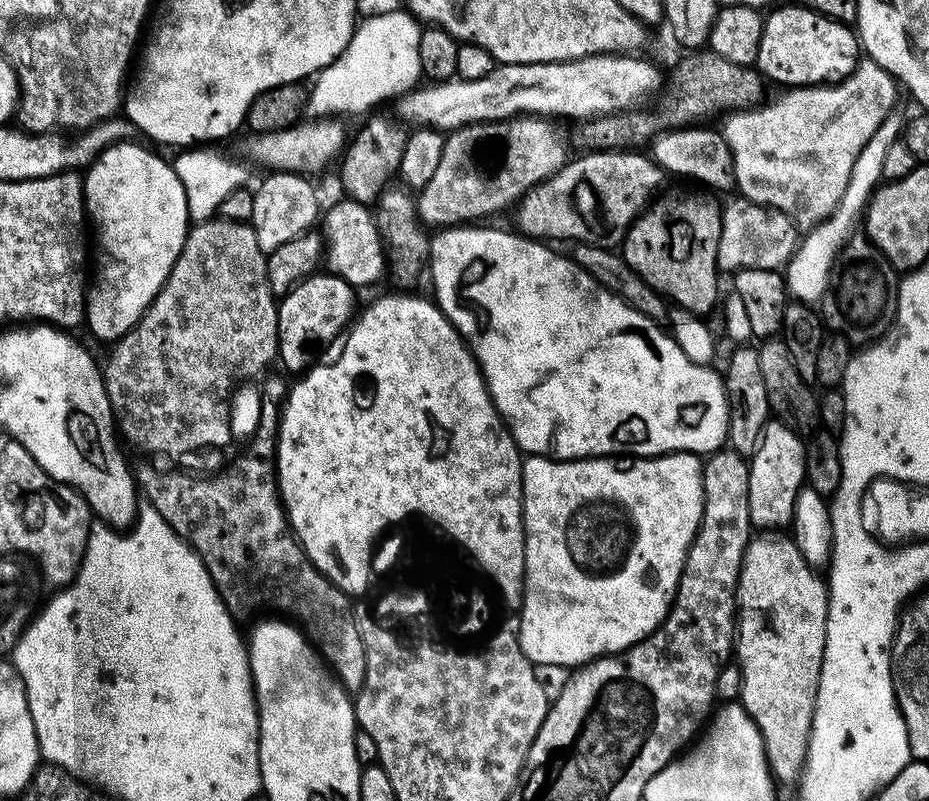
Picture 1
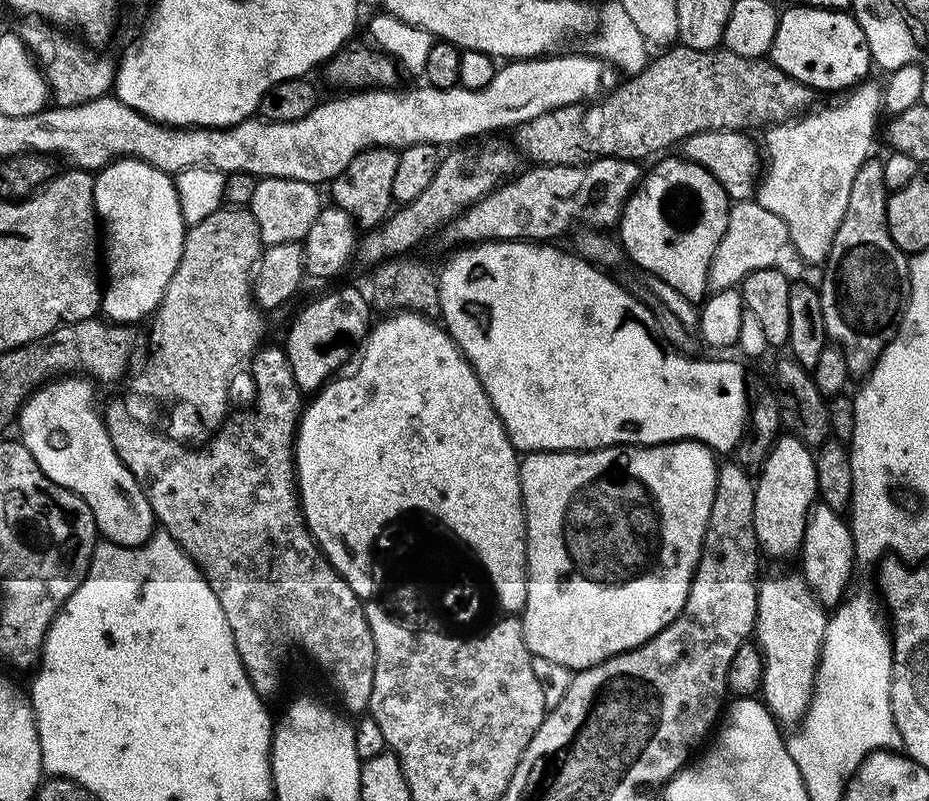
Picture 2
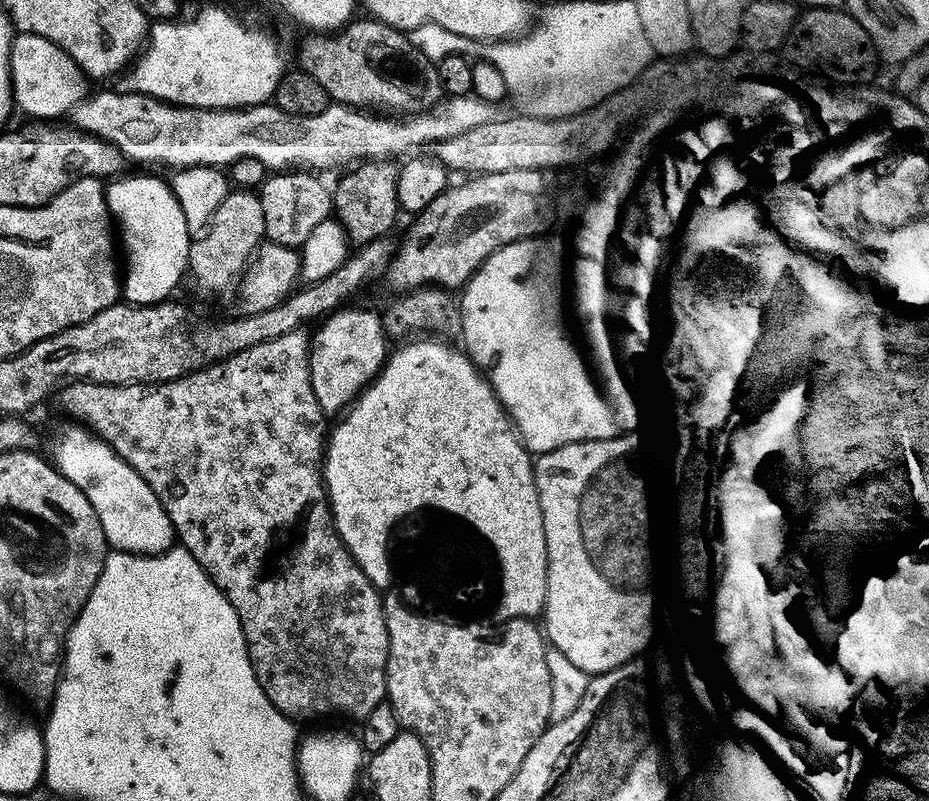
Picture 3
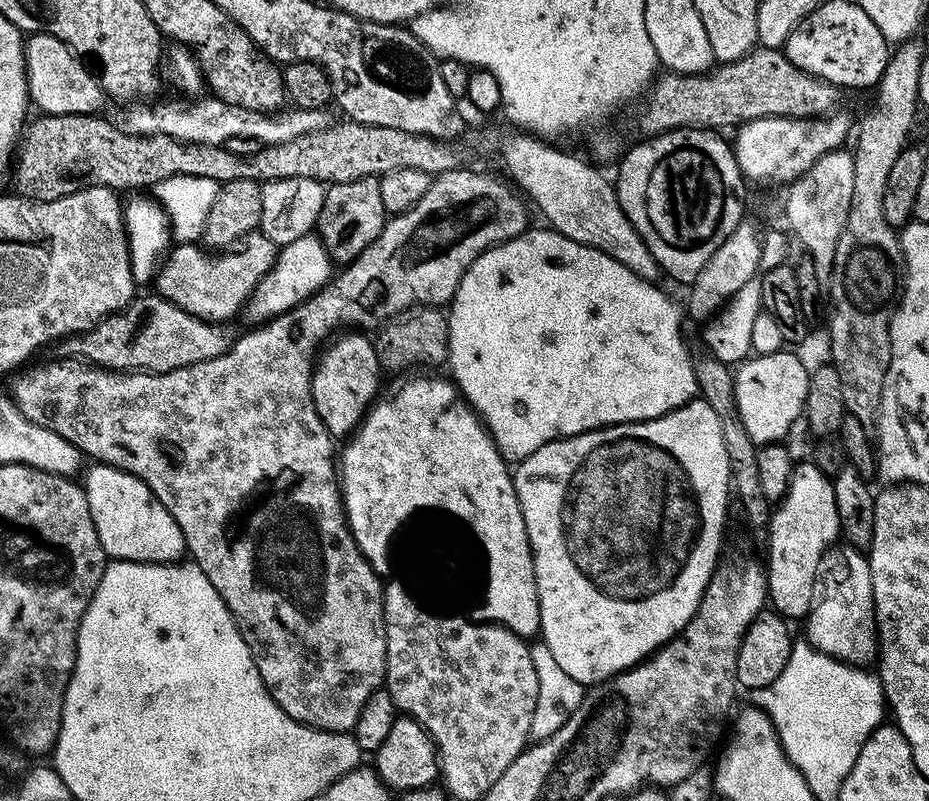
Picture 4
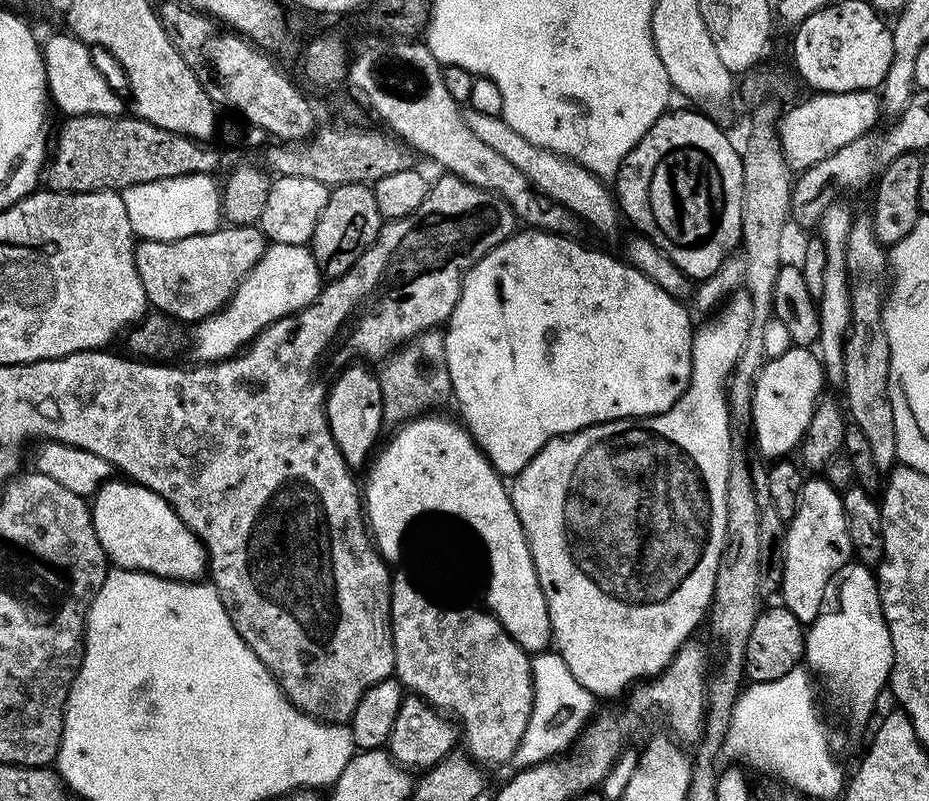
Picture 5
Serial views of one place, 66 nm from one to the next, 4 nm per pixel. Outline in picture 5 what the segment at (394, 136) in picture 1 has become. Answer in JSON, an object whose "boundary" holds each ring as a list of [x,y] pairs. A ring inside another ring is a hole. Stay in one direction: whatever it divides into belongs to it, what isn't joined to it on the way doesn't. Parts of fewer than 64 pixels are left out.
{"boundary":[[[335,185],[329,191],[326,206],[322,206],[322,214],[318,214],[318,226],[314,226],[314,234],[310,241],[312,256],[316,265],[320,267],[321,277],[331,282],[345,276],[356,265],[358,258],[362,258],[364,251],[380,237],[381,227],[382,217],[378,210],[378,202],[369,185]]]}

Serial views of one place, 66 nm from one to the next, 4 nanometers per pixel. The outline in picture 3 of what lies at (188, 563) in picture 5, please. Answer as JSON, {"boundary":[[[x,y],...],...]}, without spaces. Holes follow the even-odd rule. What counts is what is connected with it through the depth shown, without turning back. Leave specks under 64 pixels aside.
{"boundary":[[[64,423],[68,424],[52,432],[51,459],[54,467],[90,498],[90,506],[94,506],[94,514],[98,514],[98,522],[102,522],[102,534],[109,545],[138,556],[155,556],[173,547],[172,523],[154,490],[150,490],[143,478],[100,437],[92,435],[79,423]]]}

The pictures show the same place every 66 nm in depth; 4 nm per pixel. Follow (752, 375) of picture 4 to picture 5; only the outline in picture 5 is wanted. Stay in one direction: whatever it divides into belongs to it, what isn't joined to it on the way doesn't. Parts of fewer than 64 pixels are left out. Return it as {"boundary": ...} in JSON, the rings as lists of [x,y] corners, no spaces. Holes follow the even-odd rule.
{"boundary":[[[794,346],[786,350],[782,358],[774,358],[765,363],[752,391],[751,425],[754,432],[756,428],[756,444],[760,447],[761,457],[784,458],[791,448],[793,451],[799,445],[825,388],[824,366],[812,348]]]}

